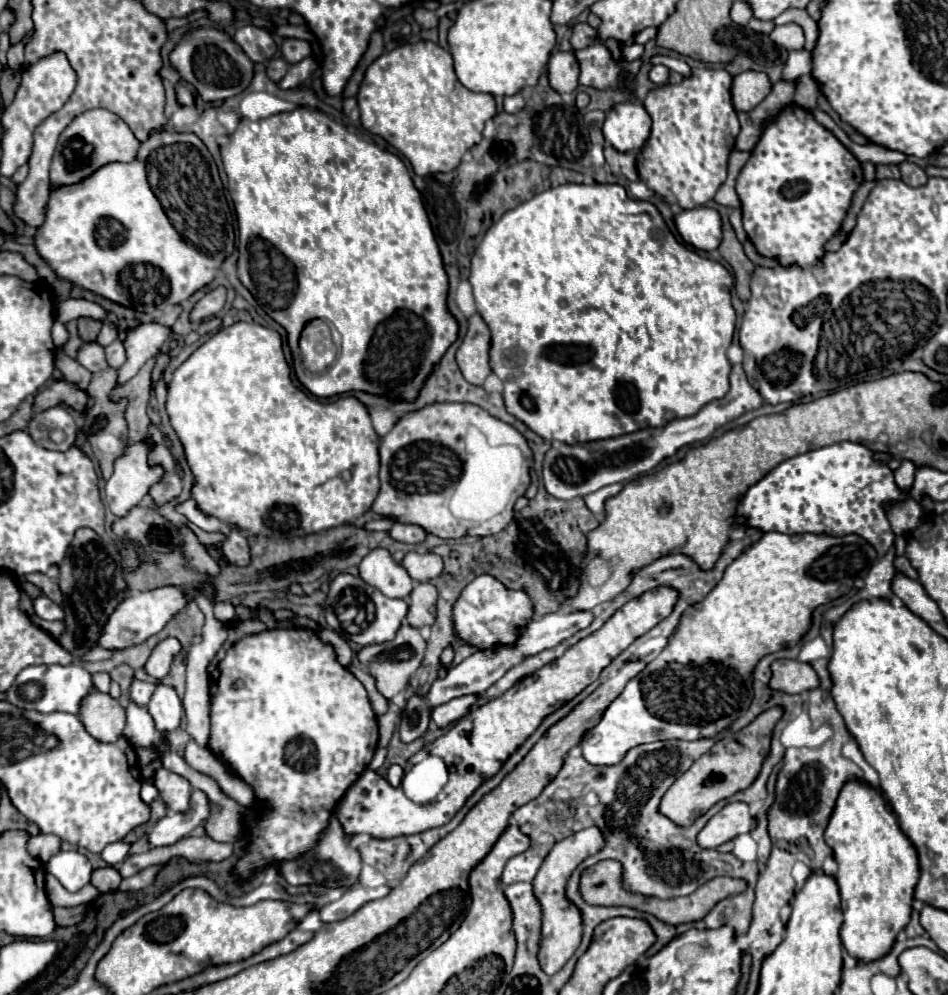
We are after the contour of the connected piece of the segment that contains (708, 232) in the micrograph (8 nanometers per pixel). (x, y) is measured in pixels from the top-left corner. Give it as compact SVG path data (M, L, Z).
M692 208L682 210L674 216L674 224L684 242L698 250L714 250L722 240L722 220L714 208Z

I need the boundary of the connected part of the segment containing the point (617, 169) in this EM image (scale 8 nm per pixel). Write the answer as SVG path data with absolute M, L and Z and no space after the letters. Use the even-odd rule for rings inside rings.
M606 144L604 156L606 156L606 164L614 176L624 176L630 182L638 180L638 172L636 172L636 164L634 164L634 160L636 160L634 152L618 152L616 148Z

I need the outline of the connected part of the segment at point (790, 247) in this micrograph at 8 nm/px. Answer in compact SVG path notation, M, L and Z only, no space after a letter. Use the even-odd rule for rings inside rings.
M788 104L772 120L762 124L762 136L754 146L750 160L738 174L736 192L742 202L744 230L760 254L776 258L782 266L798 264L808 268L820 260L824 254L824 242L830 240L840 228L850 208L852 194L862 180L862 166L854 154L830 130L822 128L822 124L818 124L808 110Z

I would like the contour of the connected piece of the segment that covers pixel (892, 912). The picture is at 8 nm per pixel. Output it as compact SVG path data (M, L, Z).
M856 778L842 786L834 812L824 830L824 838L826 844L832 848L834 860L838 864L836 882L840 888L844 914L844 922L840 928L842 944L848 954L856 956L860 962L872 962L876 958L882 958L886 952L890 952L896 934L906 928L910 920L914 888L918 884L918 852L914 852L914 844L910 844L910 838L898 828L898 820L882 792Z

